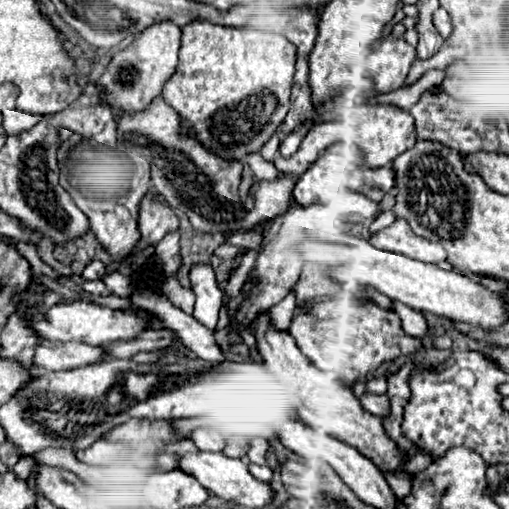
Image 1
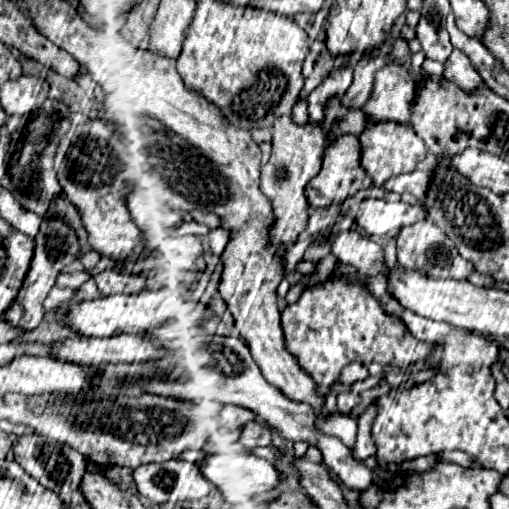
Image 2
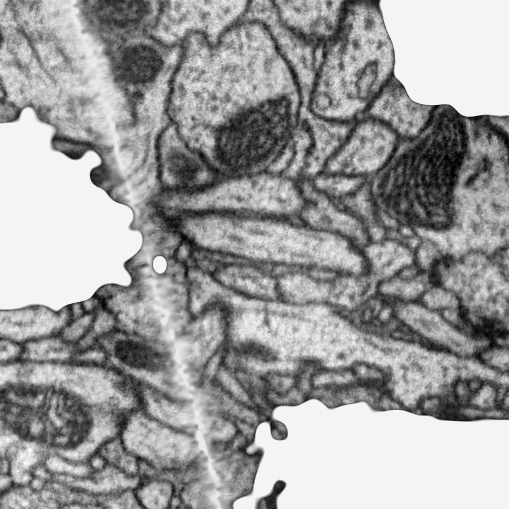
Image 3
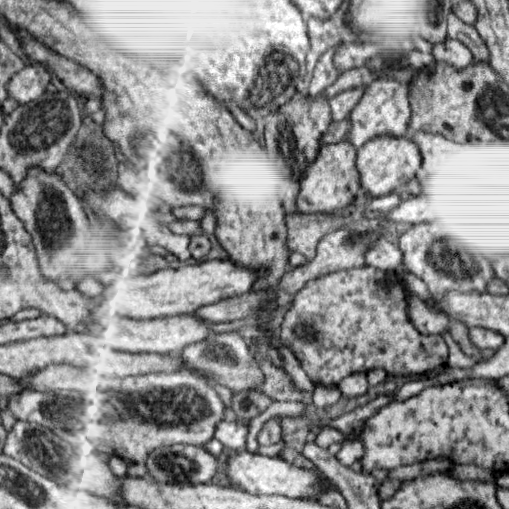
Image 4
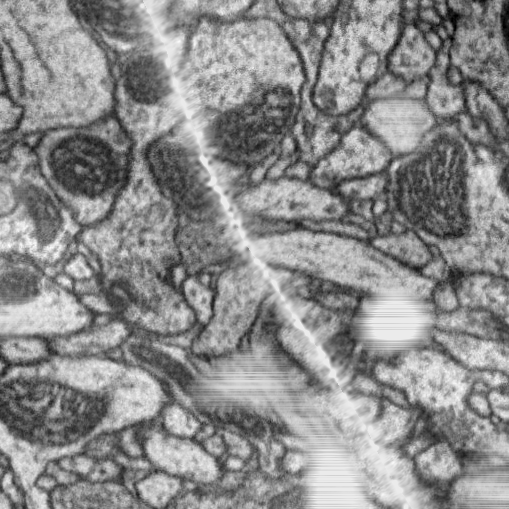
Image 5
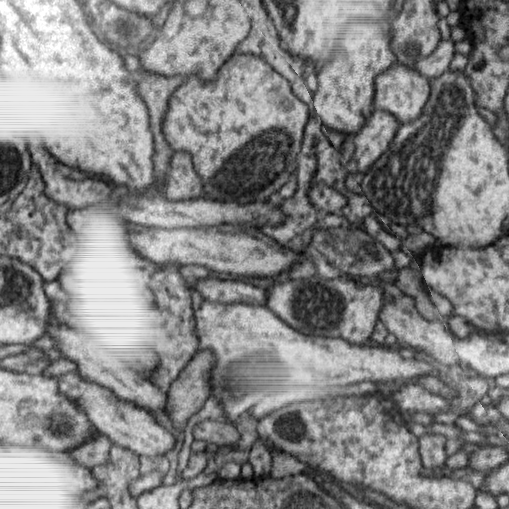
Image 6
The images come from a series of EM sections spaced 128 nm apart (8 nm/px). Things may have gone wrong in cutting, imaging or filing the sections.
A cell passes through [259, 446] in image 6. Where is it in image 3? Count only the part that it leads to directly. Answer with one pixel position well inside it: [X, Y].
[214, 364]

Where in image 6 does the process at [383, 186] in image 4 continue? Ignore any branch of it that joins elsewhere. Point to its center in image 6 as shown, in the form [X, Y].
[401, 89]

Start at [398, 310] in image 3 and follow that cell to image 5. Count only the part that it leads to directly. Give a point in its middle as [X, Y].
[481, 354]

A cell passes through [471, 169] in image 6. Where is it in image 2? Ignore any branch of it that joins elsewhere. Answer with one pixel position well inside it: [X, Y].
[508, 238]

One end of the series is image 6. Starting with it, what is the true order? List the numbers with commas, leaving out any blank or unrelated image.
6, 3, 5, 1, 2, 4

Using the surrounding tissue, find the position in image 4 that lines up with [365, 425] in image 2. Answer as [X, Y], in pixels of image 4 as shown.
[368, 425]

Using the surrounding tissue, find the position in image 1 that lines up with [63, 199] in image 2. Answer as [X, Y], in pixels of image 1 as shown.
[75, 205]

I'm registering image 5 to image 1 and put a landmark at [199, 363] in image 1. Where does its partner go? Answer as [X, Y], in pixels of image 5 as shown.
[189, 357]

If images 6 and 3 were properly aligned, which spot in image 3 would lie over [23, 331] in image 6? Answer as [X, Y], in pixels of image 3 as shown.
[20, 329]

